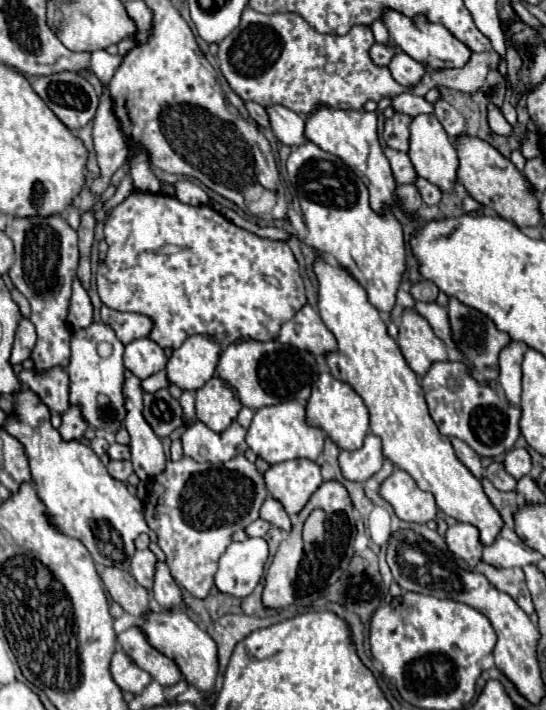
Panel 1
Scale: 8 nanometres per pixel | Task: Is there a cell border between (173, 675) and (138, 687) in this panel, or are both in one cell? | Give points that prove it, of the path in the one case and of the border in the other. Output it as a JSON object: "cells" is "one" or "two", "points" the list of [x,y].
{"cells":"two","points":[[118,647],[121,647],[138,667],[147,671],[153,680]]}

